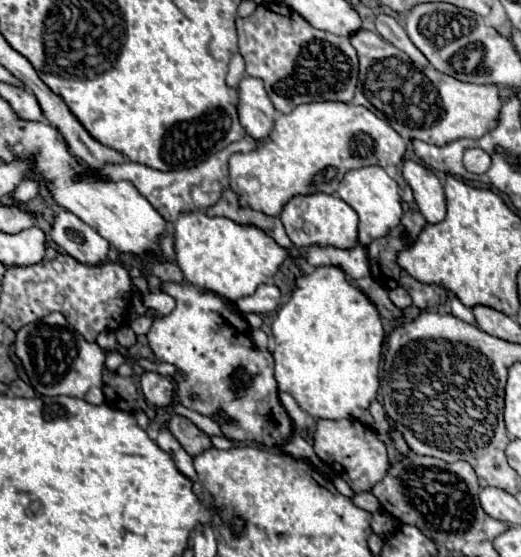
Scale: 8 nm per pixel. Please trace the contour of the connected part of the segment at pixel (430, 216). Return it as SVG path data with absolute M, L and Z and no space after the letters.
M406 160L402 176L410 184L414 192L414 202L418 210L424 214L424 218L430 224L442 222L446 216L446 198L444 198L444 188L436 178L436 174L414 160Z

